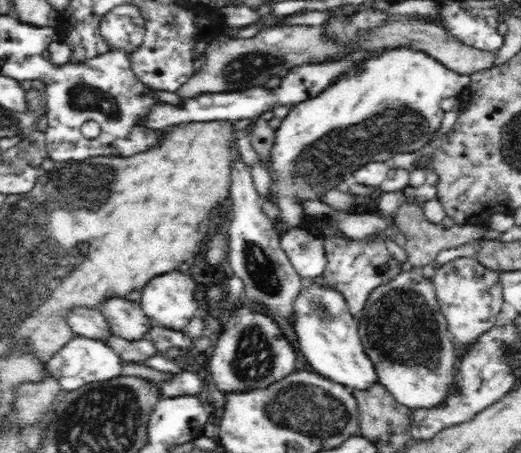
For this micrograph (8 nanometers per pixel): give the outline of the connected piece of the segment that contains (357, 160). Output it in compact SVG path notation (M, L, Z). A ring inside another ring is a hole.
M394 46L385 47L383 50L369 51L368 54L359 56L357 60L351 62L351 66L342 71L340 75L332 82L330 82L325 88L314 95L313 97L306 98L305 101L298 102L297 105L291 107L290 112L286 117L282 118L282 122L278 129L275 129L275 141L270 151L271 167L268 168L270 176L272 177L271 190L274 197L268 196L267 199L272 203L275 203L280 209L280 215L278 217L279 223L286 227L286 229L296 228L300 223L300 218L303 216L304 210L300 203L303 200L320 200L322 193L327 192L330 189L338 189L337 185L340 182L351 182L351 176L354 171L360 169L361 166L371 163L371 161L390 162L392 157L396 153L410 153L413 151L421 151L426 144L434 141L432 137L438 130L440 123L444 117L445 112L440 107L440 103L443 99L450 97L459 97L463 89L470 85L470 76L459 75L450 69L447 69L442 63L439 63L435 58L432 58L430 54L423 53L422 50L415 50L410 46Z

